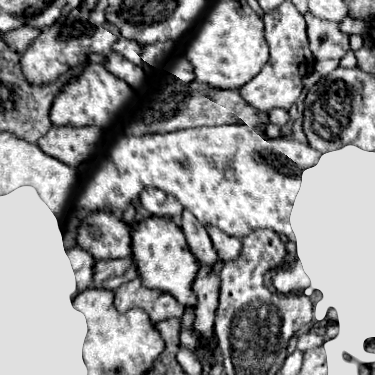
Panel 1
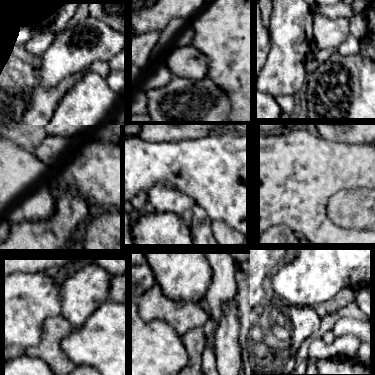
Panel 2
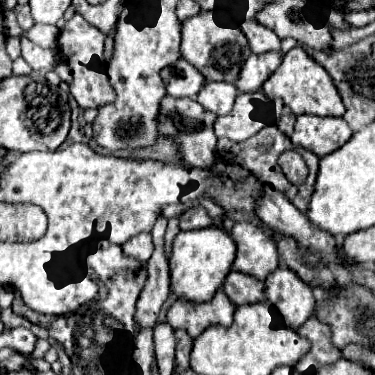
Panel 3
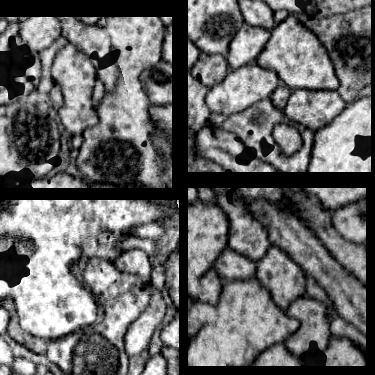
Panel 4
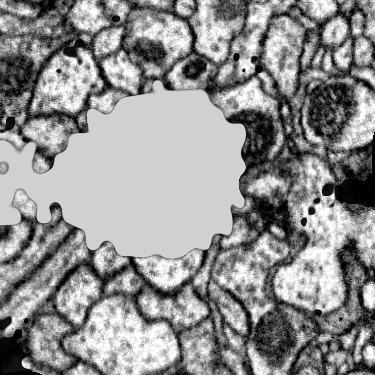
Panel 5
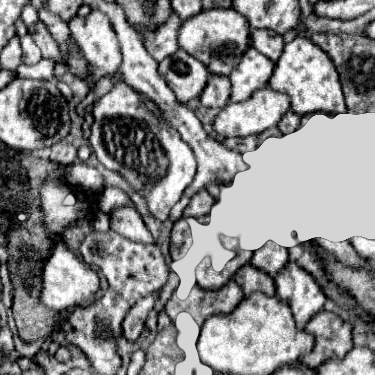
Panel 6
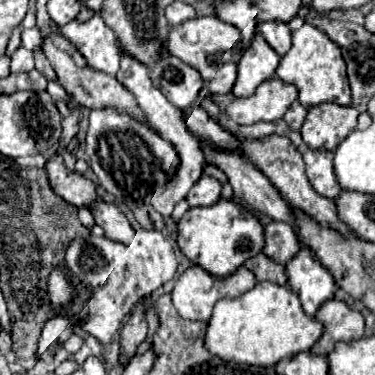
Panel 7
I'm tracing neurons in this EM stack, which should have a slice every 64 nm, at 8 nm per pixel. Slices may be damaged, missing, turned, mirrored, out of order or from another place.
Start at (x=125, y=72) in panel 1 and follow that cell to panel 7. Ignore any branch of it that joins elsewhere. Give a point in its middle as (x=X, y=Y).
(x=259, y=63)

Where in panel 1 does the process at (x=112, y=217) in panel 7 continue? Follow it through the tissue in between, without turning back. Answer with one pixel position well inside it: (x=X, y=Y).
(x=227, y=248)

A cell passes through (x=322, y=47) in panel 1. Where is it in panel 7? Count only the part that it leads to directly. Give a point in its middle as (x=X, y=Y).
(x=22, y=60)

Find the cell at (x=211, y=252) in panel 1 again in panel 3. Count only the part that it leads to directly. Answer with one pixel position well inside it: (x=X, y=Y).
(x=149, y=305)

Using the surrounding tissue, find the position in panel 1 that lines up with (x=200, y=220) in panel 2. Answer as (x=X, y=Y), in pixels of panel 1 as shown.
(x=192, y=222)

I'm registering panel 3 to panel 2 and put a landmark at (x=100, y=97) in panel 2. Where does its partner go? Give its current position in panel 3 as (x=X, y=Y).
(x=291, y=74)

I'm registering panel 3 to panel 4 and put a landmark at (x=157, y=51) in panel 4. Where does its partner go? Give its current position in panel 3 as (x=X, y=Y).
(x=177, y=45)

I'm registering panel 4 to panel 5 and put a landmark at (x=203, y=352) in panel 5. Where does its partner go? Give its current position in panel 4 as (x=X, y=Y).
(x=166, y=374)

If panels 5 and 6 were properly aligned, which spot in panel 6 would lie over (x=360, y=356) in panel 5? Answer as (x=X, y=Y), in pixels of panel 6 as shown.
(x=14, y=356)

